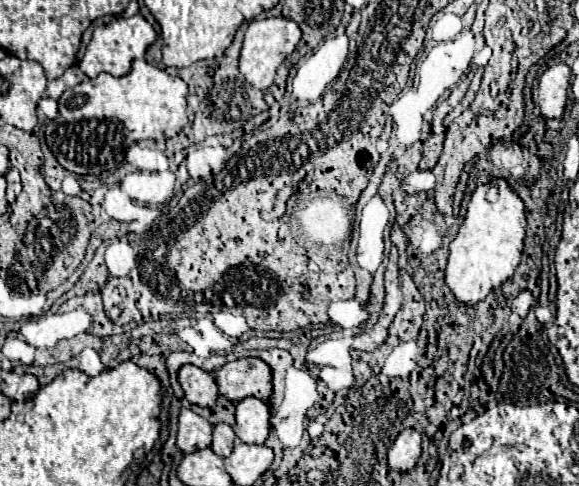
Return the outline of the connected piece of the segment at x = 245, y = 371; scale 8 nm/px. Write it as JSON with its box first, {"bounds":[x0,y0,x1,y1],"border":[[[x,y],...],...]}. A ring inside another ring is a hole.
{"bounds":[217,359,273,401],"border":[[[237,359],[223,365],[217,371],[219,393],[229,401],[241,401],[245,397],[257,397],[269,401],[273,393],[271,367],[261,359]]]}

